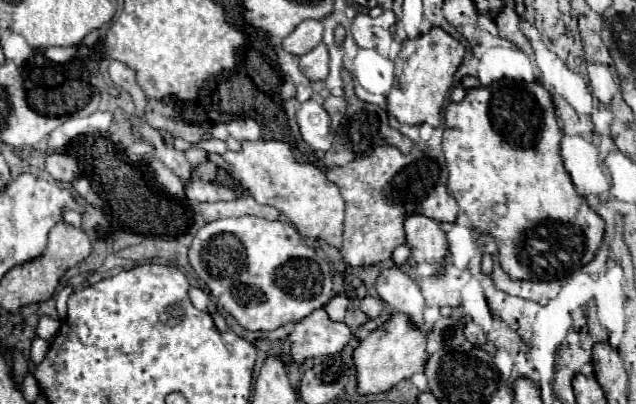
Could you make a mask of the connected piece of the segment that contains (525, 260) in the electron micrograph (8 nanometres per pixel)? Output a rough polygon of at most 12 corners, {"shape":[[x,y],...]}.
{"shape":[[499,80],[445,112],[457,224],[511,280],[603,244],[551,94]]}

